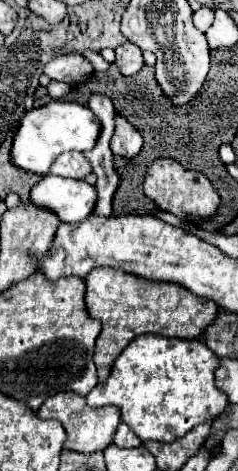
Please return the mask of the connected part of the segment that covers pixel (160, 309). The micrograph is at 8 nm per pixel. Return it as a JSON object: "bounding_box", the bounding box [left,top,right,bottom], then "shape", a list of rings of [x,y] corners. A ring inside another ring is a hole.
{"bounding_box":[86,268,218,382],"shape":[[[94,268],[86,276],[86,308],[88,314],[102,320],[102,332],[96,340],[96,352],[94,352],[94,362],[98,368],[98,380],[104,382],[106,376],[110,374],[110,368],[114,360],[122,354],[122,350],[140,334],[160,334],[160,336],[170,336],[170,338],[200,338],[206,328],[218,318],[218,304],[212,304],[210,300],[204,300],[200,296],[192,296],[188,288],[180,288],[180,284],[168,284],[168,282],[156,282],[156,280],[144,280],[142,276],[132,276],[124,270],[116,268]]]}

